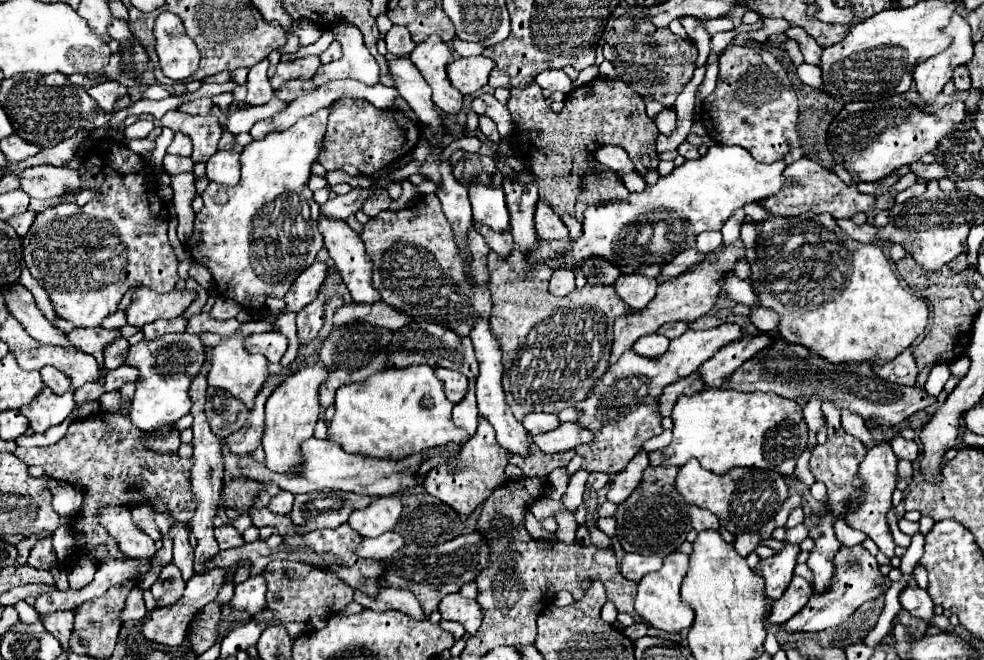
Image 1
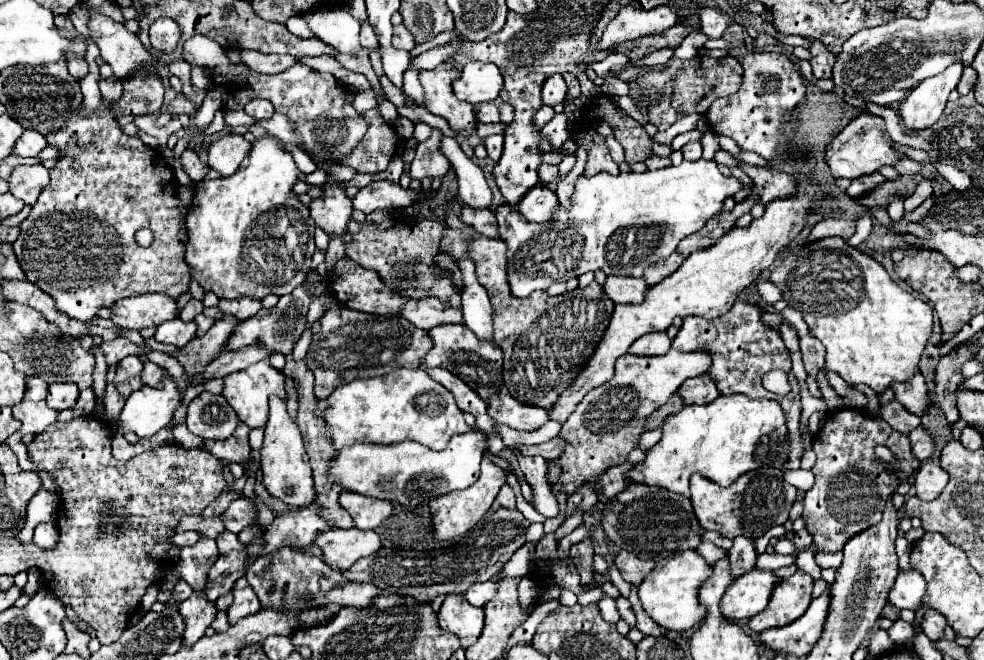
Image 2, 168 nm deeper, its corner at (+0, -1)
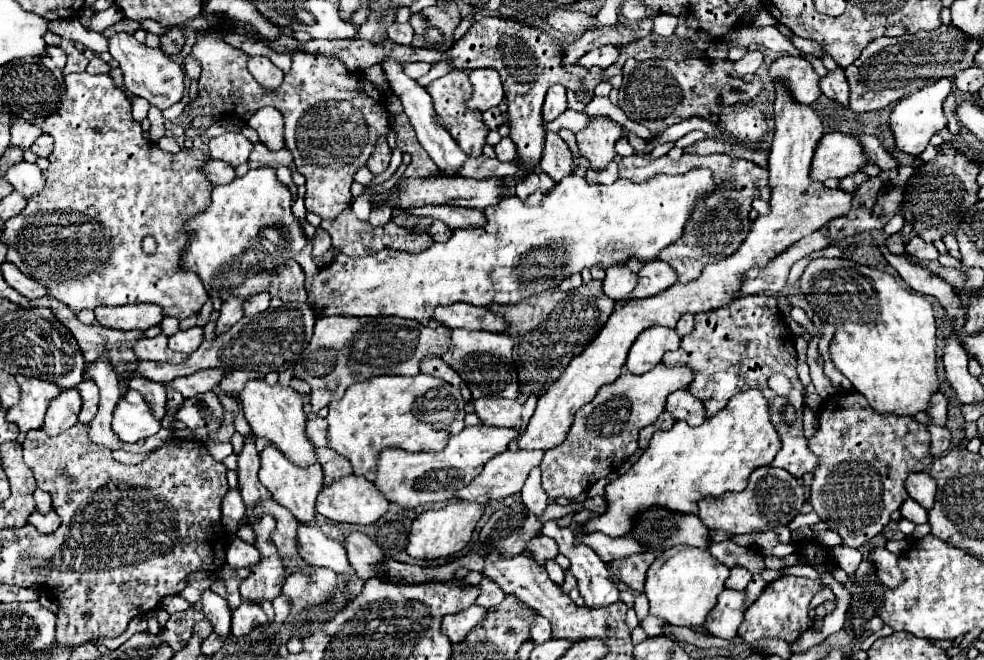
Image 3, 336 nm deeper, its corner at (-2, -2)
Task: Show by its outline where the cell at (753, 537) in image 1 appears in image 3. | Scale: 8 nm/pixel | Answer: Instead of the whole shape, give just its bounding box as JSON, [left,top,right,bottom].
[725,566,751,590]

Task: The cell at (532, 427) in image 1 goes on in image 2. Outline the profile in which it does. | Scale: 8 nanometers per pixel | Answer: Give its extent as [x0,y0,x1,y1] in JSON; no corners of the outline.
[487,393,549,431]

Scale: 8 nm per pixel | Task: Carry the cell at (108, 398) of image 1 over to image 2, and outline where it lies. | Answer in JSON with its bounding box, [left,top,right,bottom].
[115,357,143,399]

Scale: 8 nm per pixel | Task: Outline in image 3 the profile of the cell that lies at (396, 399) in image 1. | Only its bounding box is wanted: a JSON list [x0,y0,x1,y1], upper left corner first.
[327,374,465,482]

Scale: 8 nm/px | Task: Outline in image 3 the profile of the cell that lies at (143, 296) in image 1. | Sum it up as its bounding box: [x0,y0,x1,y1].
[95,304,163,332]

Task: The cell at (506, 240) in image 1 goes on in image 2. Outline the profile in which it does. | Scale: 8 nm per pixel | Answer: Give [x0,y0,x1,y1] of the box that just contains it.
[461,207,497,237]

